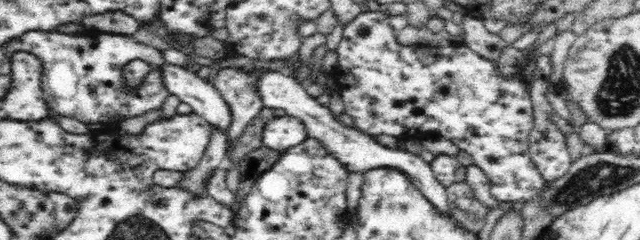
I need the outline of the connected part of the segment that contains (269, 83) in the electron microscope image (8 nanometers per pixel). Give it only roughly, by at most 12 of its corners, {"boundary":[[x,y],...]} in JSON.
{"boundary":[[257,73],[263,107],[304,123],[349,173],[402,171],[453,218],[430,163],[341,124],[306,84]]}

